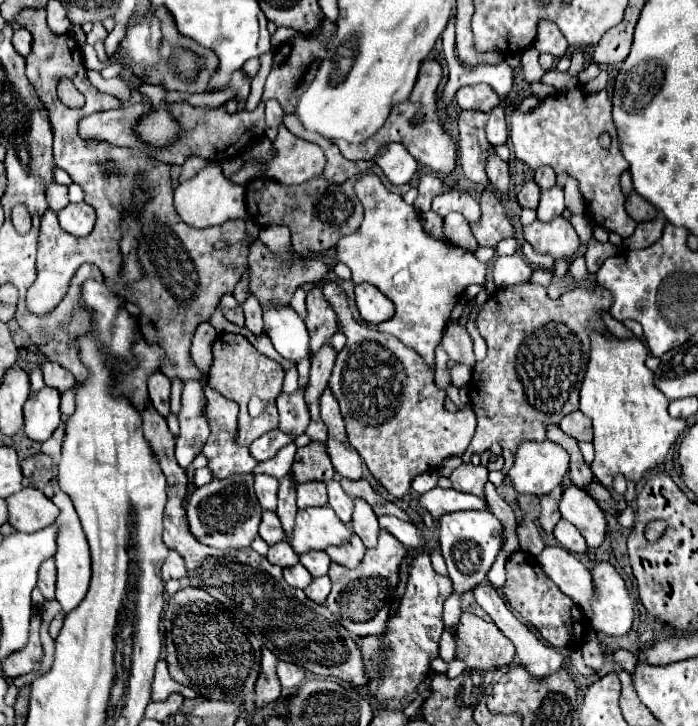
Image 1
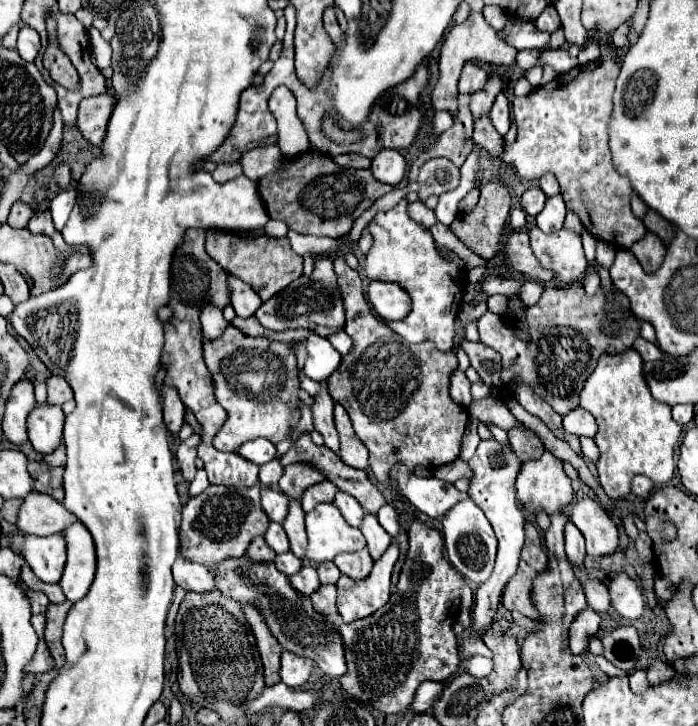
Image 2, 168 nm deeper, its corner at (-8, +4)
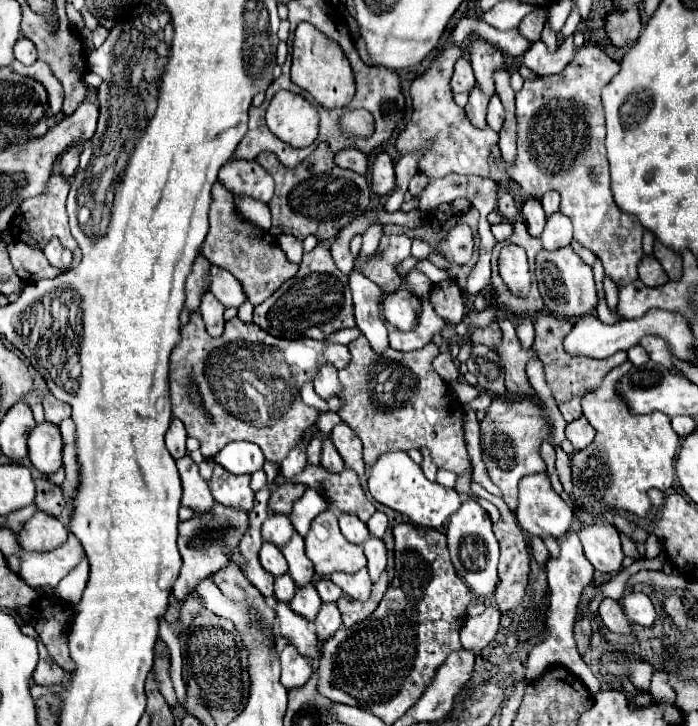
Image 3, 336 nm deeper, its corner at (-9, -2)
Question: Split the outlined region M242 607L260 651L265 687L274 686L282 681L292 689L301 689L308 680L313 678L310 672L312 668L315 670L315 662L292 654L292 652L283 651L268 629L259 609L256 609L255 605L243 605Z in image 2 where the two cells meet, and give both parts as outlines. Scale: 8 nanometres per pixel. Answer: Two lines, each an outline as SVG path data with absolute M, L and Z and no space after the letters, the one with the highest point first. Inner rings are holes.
M243 605L242 607L248 619L249 627L252 628L253 635L256 638L257 648L260 651L265 687L274 686L274 684L281 682L279 671L283 648L271 634L259 609L256 609L255 605Z
M283 651L281 654L279 675L282 683L292 689L301 689L308 680L313 678L313 675L310 675L312 668L314 670L316 668L313 660L288 651Z

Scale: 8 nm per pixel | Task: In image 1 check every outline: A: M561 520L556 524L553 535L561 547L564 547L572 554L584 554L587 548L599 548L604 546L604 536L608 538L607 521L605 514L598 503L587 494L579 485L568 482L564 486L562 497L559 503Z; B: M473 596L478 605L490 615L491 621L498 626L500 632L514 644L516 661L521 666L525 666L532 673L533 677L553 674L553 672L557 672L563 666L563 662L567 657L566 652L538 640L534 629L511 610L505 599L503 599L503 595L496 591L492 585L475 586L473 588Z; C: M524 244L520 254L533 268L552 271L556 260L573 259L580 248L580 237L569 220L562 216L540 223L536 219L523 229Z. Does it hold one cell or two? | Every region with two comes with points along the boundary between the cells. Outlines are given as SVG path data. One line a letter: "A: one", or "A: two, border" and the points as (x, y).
A: two, border (561, 519), (565, 519), (579, 532), (587, 547)
B: one
C: two, border (525, 242), (536, 252), (550, 255), (555, 260)

